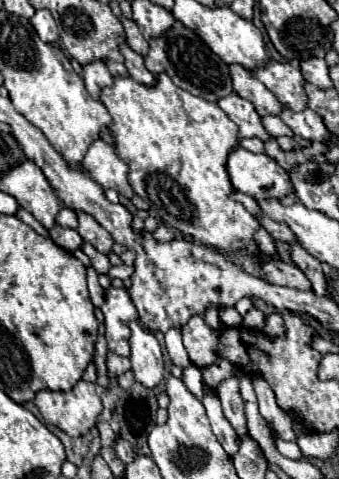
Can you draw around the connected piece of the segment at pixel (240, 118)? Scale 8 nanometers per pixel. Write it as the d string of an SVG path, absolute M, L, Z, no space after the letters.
M228 94L224 98L220 98L216 102L226 114L228 118L238 126L238 136L240 138L260 138L260 140L268 140L270 136L266 134L262 122L260 122L260 116L256 114L254 106L240 98L238 94Z

